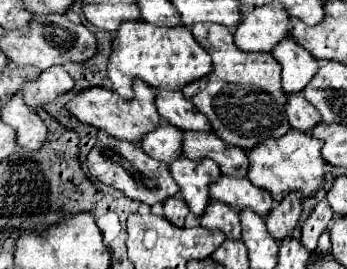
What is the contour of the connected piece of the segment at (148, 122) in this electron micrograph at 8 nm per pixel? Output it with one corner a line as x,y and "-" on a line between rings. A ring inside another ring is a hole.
134,80
132,82
134,98
126,100
120,94
116,94
114,90
108,90
108,88
100,88
100,86
84,88
66,104
66,110
70,114
74,114
80,122
86,122
94,128
106,130
114,138
128,140
128,142
138,142
144,132
150,132
150,128
154,128
160,122
160,116
158,116
156,106
154,106
154,92
152,90
154,88
148,86
146,82

